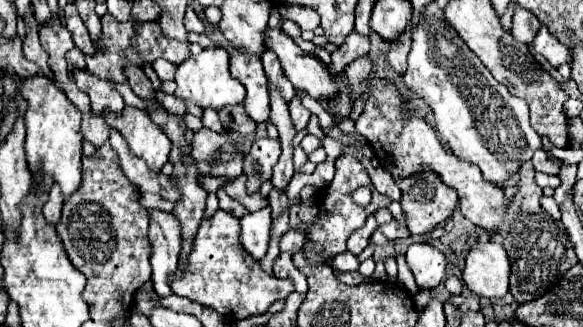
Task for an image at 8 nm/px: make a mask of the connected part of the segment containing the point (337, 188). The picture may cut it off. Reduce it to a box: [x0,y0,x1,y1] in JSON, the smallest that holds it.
[304,155,392,263]

